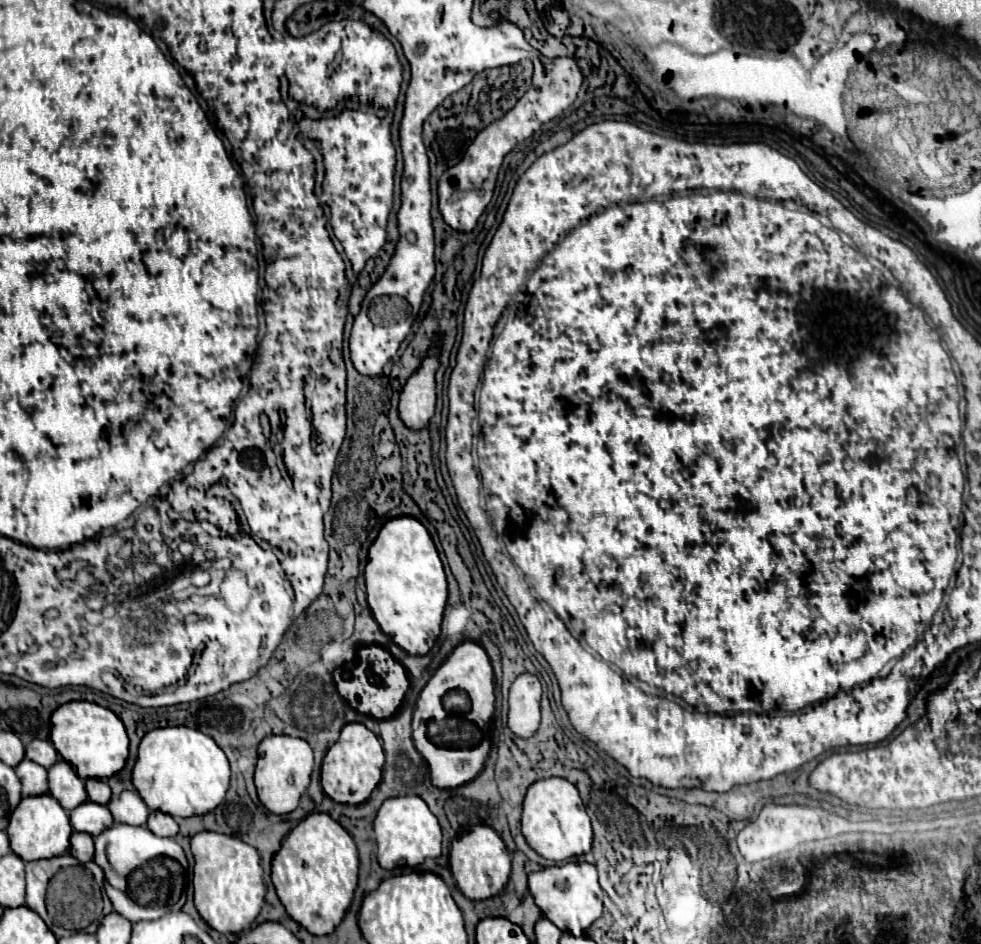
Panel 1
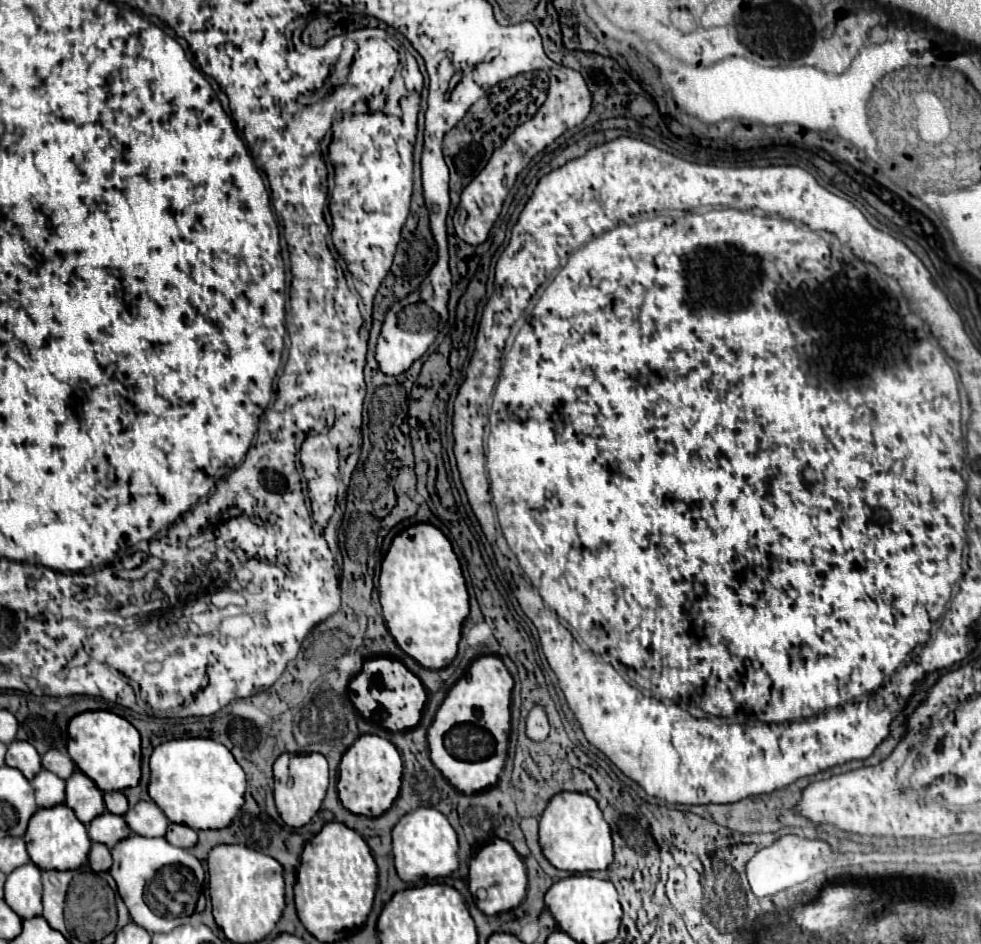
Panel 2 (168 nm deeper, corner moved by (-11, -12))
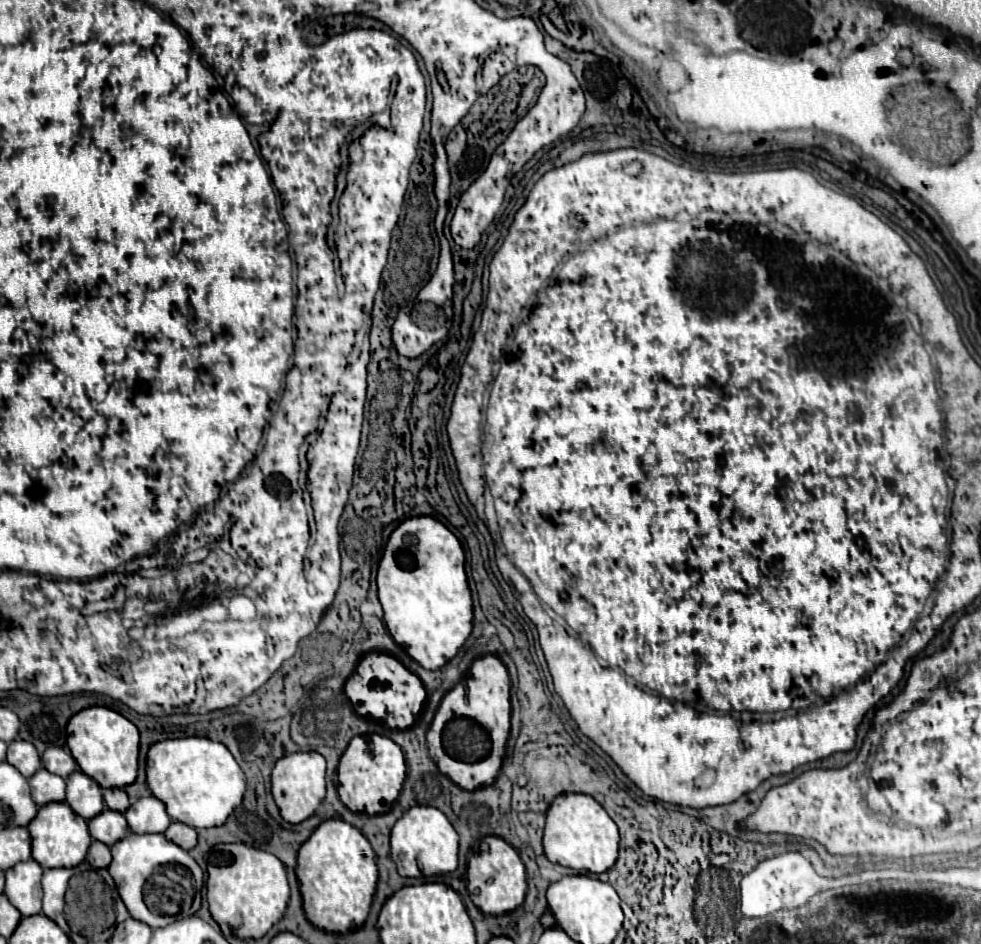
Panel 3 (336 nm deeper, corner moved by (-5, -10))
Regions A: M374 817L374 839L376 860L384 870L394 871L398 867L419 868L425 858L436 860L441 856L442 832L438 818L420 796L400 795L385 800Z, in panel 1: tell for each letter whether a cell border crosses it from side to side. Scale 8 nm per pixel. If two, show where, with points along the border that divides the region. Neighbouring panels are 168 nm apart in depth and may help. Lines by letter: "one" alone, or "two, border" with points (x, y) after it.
A: one

